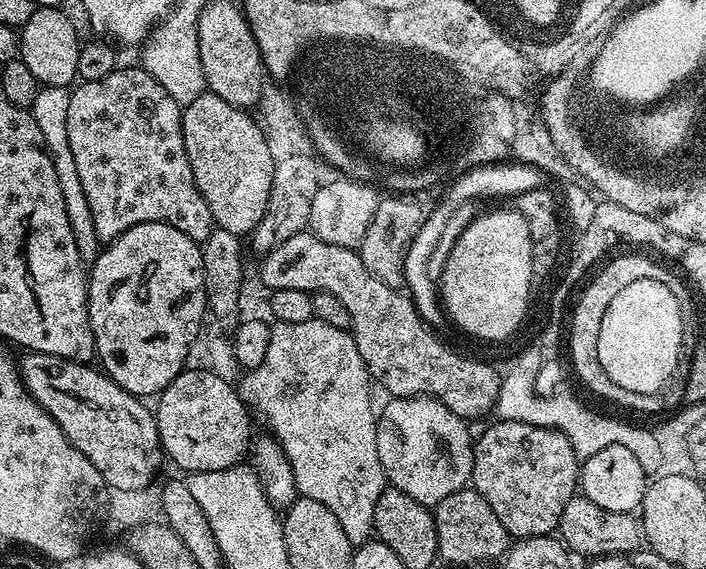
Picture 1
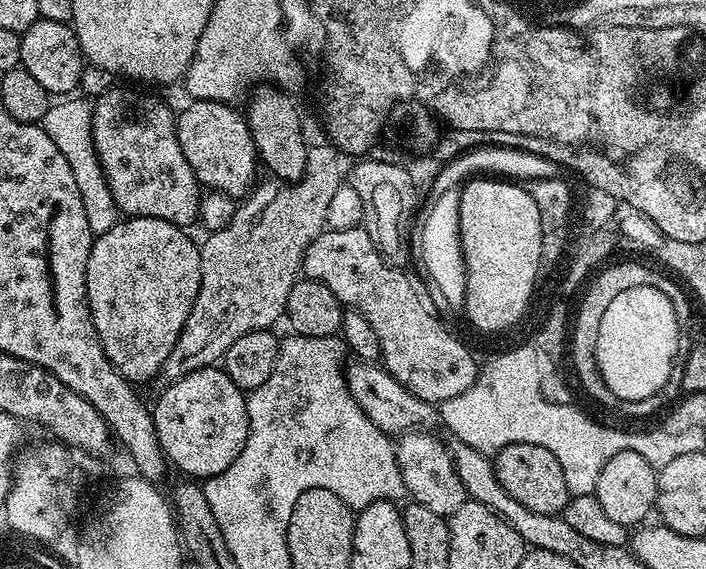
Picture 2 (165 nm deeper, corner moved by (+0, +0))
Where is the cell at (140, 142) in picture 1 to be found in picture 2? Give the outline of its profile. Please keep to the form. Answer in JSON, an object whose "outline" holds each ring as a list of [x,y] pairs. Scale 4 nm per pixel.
{"outline":[[[114,86],[106,94],[95,97],[92,107],[92,138],[96,148],[96,158],[100,160],[104,180],[108,183],[110,194],[117,209],[125,217],[149,216],[165,220],[171,224],[189,226],[196,224],[200,215],[202,185],[196,181],[182,146],[178,146],[175,111],[171,112],[156,96],[139,96],[136,92],[127,92],[120,86]]]}

